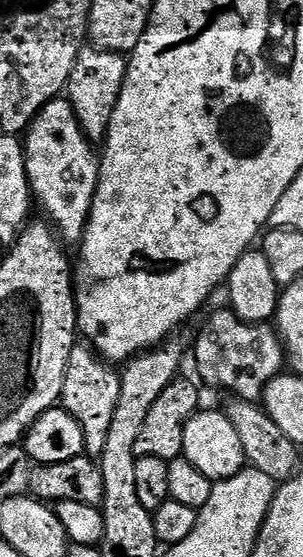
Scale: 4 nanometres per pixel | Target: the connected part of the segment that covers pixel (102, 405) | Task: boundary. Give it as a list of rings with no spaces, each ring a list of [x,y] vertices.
[[[77,344],[72,348],[69,352],[69,364],[65,368],[62,409],[68,410],[73,420],[81,424],[86,457],[96,460],[105,452],[105,439],[113,425],[113,412],[117,412],[117,396],[121,396],[120,375],[116,371],[114,374],[110,369],[114,370],[87,344]]]

